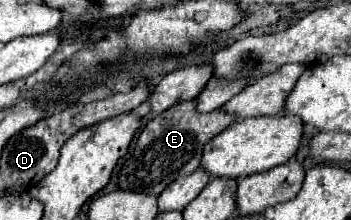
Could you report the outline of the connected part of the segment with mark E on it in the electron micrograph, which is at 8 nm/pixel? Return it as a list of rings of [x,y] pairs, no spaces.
[[[196,100],[180,102],[158,114],[144,126],[136,146],[132,148],[132,158],[128,156],[118,172],[118,186],[122,190],[160,194],[172,180],[194,172],[200,166],[204,144],[208,144],[216,134],[226,130],[236,120],[236,116],[226,114],[224,110],[202,114],[196,110],[196,104]]]

